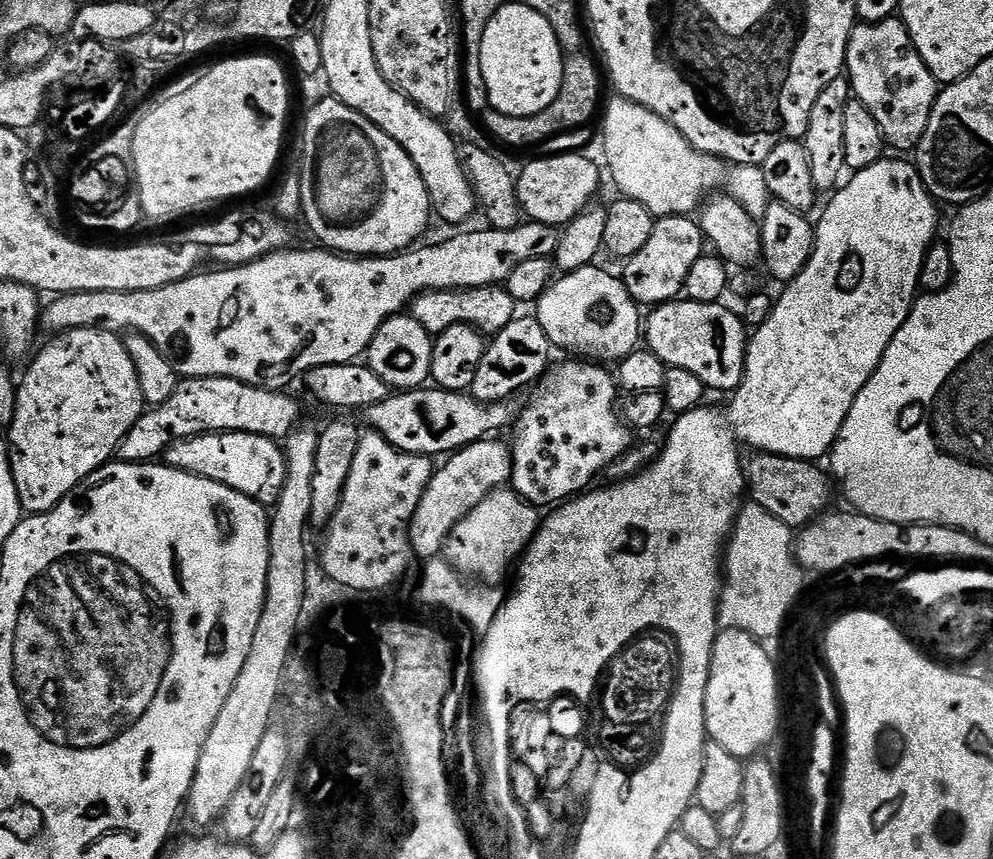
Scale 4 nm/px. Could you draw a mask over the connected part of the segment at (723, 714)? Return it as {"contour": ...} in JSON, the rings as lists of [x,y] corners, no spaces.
{"contour":[[[723,629],[712,647],[712,665],[708,667],[706,698],[704,699],[704,731],[711,743],[730,750],[738,759],[756,758],[781,731],[776,727],[776,692],[772,692],[772,668],[766,658],[766,647],[749,633],[736,629]]]}

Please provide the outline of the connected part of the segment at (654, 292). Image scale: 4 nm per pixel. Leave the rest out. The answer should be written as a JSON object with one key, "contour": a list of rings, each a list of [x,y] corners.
{"contour":[[[691,215],[657,219],[646,246],[642,246],[642,250],[623,265],[622,279],[633,300],[641,306],[655,306],[677,299],[683,293],[694,262],[702,256],[704,240],[704,232]]]}

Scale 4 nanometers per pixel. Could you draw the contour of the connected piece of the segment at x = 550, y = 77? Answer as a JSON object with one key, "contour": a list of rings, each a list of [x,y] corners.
{"contour":[[[509,2],[493,14],[482,34],[480,61],[482,62],[482,78],[486,82],[488,108],[505,118],[527,120],[530,116],[542,114],[542,110],[549,108],[554,98],[558,98],[558,90],[562,90],[564,52],[560,48],[550,22],[546,22],[546,18],[538,14],[538,10],[530,10],[530,6]]]}

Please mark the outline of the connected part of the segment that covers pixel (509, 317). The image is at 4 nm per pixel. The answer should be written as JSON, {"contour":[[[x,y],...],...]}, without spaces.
{"contour":[[[507,287],[491,288],[454,288],[450,292],[424,292],[410,305],[410,314],[434,338],[441,332],[450,330],[450,326],[468,324],[485,334],[502,331],[518,315],[518,302],[508,293]]]}

